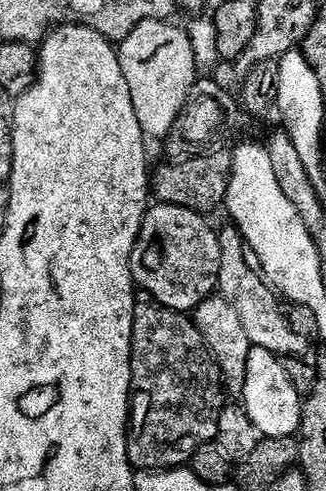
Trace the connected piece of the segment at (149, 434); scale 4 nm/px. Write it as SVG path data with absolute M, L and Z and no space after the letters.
M152 298L138 299L133 315L131 370L131 423L127 429L130 464L137 472L156 472L188 465L204 444L216 441L219 414L227 406L221 368L213 361L203 334L199 334L196 323L186 313L164 308Z

